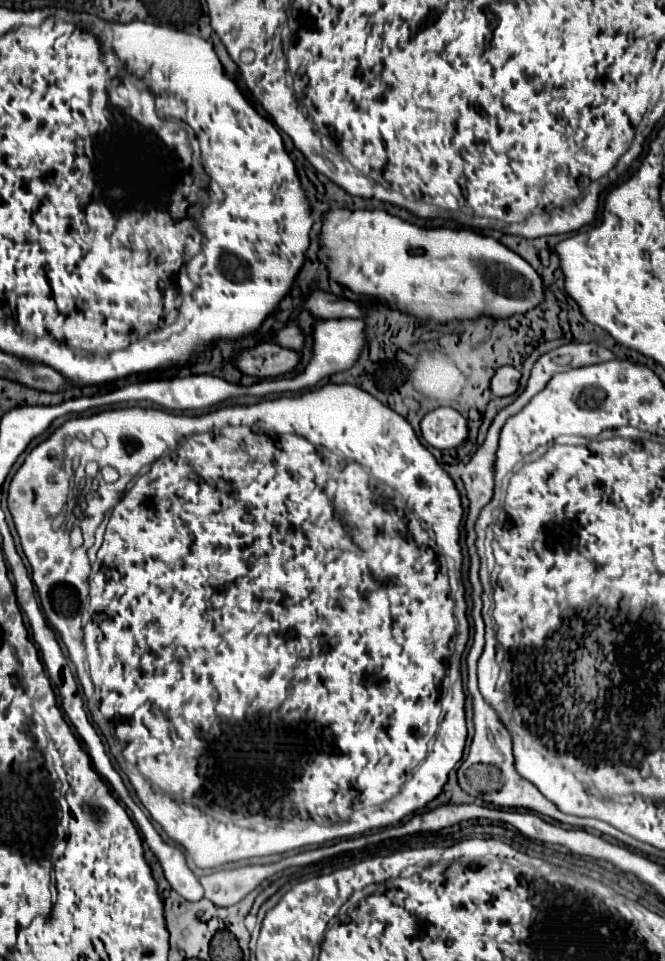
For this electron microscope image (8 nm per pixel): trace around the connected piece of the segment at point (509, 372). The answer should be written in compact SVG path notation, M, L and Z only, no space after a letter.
M501 366L495 372L493 380L491 380L491 392L495 396L509 396L509 394L513 394L517 390L519 378L521 378L521 374L519 374L517 368L513 368L513 366Z

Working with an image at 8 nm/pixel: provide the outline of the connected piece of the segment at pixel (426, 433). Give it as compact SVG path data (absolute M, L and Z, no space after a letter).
M437 408L423 416L421 434L429 446L449 450L467 438L467 422L453 408Z

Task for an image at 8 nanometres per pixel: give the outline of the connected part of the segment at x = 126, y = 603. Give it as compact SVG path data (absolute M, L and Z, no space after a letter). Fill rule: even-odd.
M325 384L325 386L321 386L321 388L319 388L319 390L309 390L309 392L305 392L305 394L299 394L299 396L283 396L283 398L277 398L277 400L265 400L265 402L259 402L259 404L253 404L253 406L225 406L225 408L219 408L219 410L215 410L215 412L209 412L209 414L201 414L201 416L181 416L181 414L171 414L171 412L169 412L169 411L165 411L165 410L163 410L163 409L154 409L154 408L151 408L151 409L145 409L145 408L141 408L141 407L136 407L136 406L134 406L134 407L129 407L129 406L127 406L127 407L120 407L120 408L109 408L109 409L106 409L106 410L105 410L105 411L104 411L104 410L102 410L102 411L100 411L100 412L99 412L99 413L97 413L97 414L93 414L93 415L92 415L92 416L77 416L77 417L75 417L75 418L74 418L74 417L73 417L73 418L71 418L71 420L67 420L67 422L65 422L65 424L63 424L63 425L62 425L62 426L61 426L61 428L57 428L57 430L55 430L55 432L53 432L53 434L51 434L51 436L49 436L49 438L47 438L47 440L45 440L45 442L41 442L41 444L39 444L39 446L35 446L35 448L33 448L33 450L31 450L31 454L29 454L29 456L27 456L27 458L25 458L25 462L23 462L23 466L21 466L21 468L19 468L19 470L17 470L17 474L15 474L15 476L13 476L13 480L11 480L11 486L9 486L9 498L7 498L7 504L9 504L9 512L11 512L11 514L13 514L13 522L15 522L15 528L17 528L17 534L19 534L19 538L21 538L21 548L23 548L23 552L25 552L25 556L27 556L27 560L29 560L29 564L31 564L31 568L33 568L33 574L31 574L31 578L33 578L33 582L35 582L35 586L37 586L37 594L39 594L39 600L41 600L41 606L43 606L43 612L45 612L45 618L47 618L47 620L49 620L49 624L51 624L51 626L53 626L53 628L55 628L55 630L57 630L57 632L59 632L59 636L61 636L61 640L63 640L63 644L65 644L65 646L67 646L67 650L69 650L69 658L71 658L71 662L73 662L73 664L75 664L75 670L77 670L77 678L79 678L79 682L81 682L81 686L83 686L83 688L85 688L85 654L87 654L87 668L89 668L89 676L91 676L91 680L93 680L93 684L95 684L95 688L97 688L97 692L95 692L95 694L97 694L97 698L95 698L95 702L97 702L97 710L99 710L99 712L101 712L101 714L103 714L103 718L105 718L105 720L107 720L107 724L111 724L111 726L107 726L107 728L109 728L109 730L111 730L111 734L113 734L113 736L115 736L115 740L117 740L117 744L119 744L119 746L121 746L121 754L123 754L123 758L125 758L125 760L127 760L127 762L129 762L129 764L133 764L133 766L135 766L135 770L139 770L139 772L141 772L141 774L145 774L145 776L147 776L147 778L151 778L151 780L145 780L145 776L141 776L141 774L139 774L139 772L131 772L131 770L125 770L125 774L127 774L127 778L129 778L129 782L131 782L131 784L133 784L133 788L135 788L135 792L137 792L137 796L139 796L139 800L141 800L141 804L143 804L143 806L145 806L145 808L147 808L147 810L149 810L149 814L151 814L151 818L153 818L153 820L155 820L155 822L157 822L157 824L161 824L161 828L163 828L163 830L165 830L165 834L167 834L167 836L169 836L169 838L171 838L171 840L175 840L175 842L177 842L177 844L181 844L181 846L183 846L183 848L185 848L185 850L187 850L187 854L189 854L189 856L191 856L191 858L193 858L193 862L195 862L195 864L197 864L197 866L199 866L199 868L215 868L215 866L221 866L221 864L225 864L225 862L237 862L237 860L247 860L247 858L253 858L253 856L267 856L267 854L283 854L283 852L289 852L289 850L295 850L295 848L303 848L303 846L321 846L321 844L325 844L325 842L329 842L329 840L335 840L335 838L349 838L349 836L353 836L353 834L363 834L363 832L367 832L367 830L375 830L375 828L383 828L383 826L389 826L389 824L395 824L395 822L399 822L399 820L401 820L401 818L405 818L405 816L407 816L407 814L413 814L413 812L415 812L415 810L421 810L421 808L423 808L423 806L425 806L425 804L427 804L427 802L431 802L431 800L433 800L433 798L435 798L435 796L437 796L437 794L439 794L439 792L441 792L441 790L443 790L443 784L445 784L445 782L447 782L447 774L449 774L449 772L451 772L451 770L453 770L453 768L457 768L457 766L459 766L459 760L461 760L461 754L463 754L463 748L465 748L465 740L467 740L467 726L465 726L465 710L463 710L463 704L465 704L465 694L463 694L463 688L461 688L461 652L463 652L463 648L465 648L465 644L467 644L467 638L469 638L469 622L467 622L467 614L466 614L466 612L467 612L467 603L466 603L466 600L465 600L465 590L463 590L463 584L461 584L461 562L463 562L463 556L461 556L461 546L459 546L459 524L461 524L461 516L463 516L463 508L461 508L461 498L459 498L459 492L457 492L457 488L455 488L455 484L453 484L453 480L451 480L451 478L449 478L449 474L447 474L447 472L445 472L445 470L443 470L443 468L441 468L441 466L439 466L439 462L437 462L437 460L435 460L435 458L433 458L433 454L431 454L431 452L429 452L429 450L427 450L427 448L425 448L425 446L423 446L423 444L421 444L421 442L419 442L419 440L417 440L417 436L415 436L415 432L413 432L413 428L411 428L411 426L409 426L409 422L407 422L407 420L405 420L405 418L401 418L401 416L399 416L399 414L397 414L397 412L393 412L393 410L391 410L391 408L389 408L389 406L385 406L385 404L381 404L381 402L379 402L379 400L377 400L377 398L373 398L373 396L371 396L371 394L367 394L367 392L365 392L365 390L361 390L361 388L357 388L357 386L351 386L351 384ZM83 452L85 452L85 460L87 460L87 461L88 461L88 460L89 460L89 461L97 461L97 463L98 463L98 464L99 464L99 466L100 466L100 467L104 467L104 466L113 466L113 468L115 468L115 470L117 470L117 472L119 472L119 480L117 480L117 482L113 482L113 484L105 484L105 482L103 482L103 486L101 486L101 490L99 490L99 496L97 496L97 498L95 498L95 500L91 500L91 506L89 506L89 508L87 508L87 534L85 534L85 542L83 542L83 544L81 544L81 546L77 546L77 548L73 548L73 546L71 546L71 538L69 538L69 532L67 532L67 530L65 530L65 528L59 528L59 530L53 530L53 518L55 518L55 516L57 516L57 514L59 514L59 512L61 512L61 508L63 508L63 504L65 504L65 498L67 498L67 488L69 488L69 480L71 480L71 458L75 458L75 456L81 456L81 454L83 454ZM57 466L59 466L59 468L63 468L63 470L65 470L65 466L67 466L67 478L63 478L63 486L59 486L59 488L57 488L57 480L55 480L55 474L57 474ZM143 466L149 466L149 468L147 468L147 472L145 472L145 474L141 474L141 476L139 476L139 480L137 480L137 482L135 482L135 486L133 486L133 488L131 488L131 490L127 490L127 492L125 492L125 486L127 486L127 482L129 482L129 480L131 480L131 478L133 478L133 476L135 476L135 474L137 474L137 472L139 472L139 470L141 470L141 468L143 468ZM109 508L113 508L113 514L111 514L111 518L109 518L109 524L107 524L107 530L105 530L105 540L103 540L103 546L101 546L101 548L99 548L99 552L97 552L97 562L95 562L95 564L93 564L93 568L91 568L91 566L89 566L89 558L87 558L87 550L89 550L89 548L91 548L91 546L93 546L93 536L95 536L95 530L97 530L97 526L99 526L99 524L101 524L101 520L103 520L103 514L105 514L105 512L107 512L107 510L109 510ZM451 570L453 570L453 572L457 572L457 586L453 586L453 588L451 588L451 582L449 582L449 572L451 572ZM217 592L223 592L223 608L221 608L221 612L219 612L219 610L215 610L215 612L213 612L213 596L215 596L215 594L217 594ZM87 600L89 600L89 614L91 614L91 620L89 620L89 622L87 622L87 624L85 624L85 628L83 628L83 626L81 626L81 622L83 622L83 620L81 620L81 606L83 606L83 604L85 604L85 602L87 602ZM263 600L265 600L265 602L267 602L267 606L263 606L263 604L261 604L261 602L263 602ZM235 612L243 612L243 616L241 616L241 618L237 618L237 620L235 620L235 622L241 622L241 624L235 624L235 628L231 628L231 626L229 626L229 624L227 624L227 622L229 622L229 620L227 620L227 618L229 618L229 614L235 614ZM427 736L431 736L431 738L435 738L435 740L433 740L433 750L431 750L431 752L425 752L425 746L427 746L427 744L429 744L429 740L431 740L431 738L427 738ZM151 782L153 782L153 784L157 784L157 788L159 788L159 790L163 790L163 792L167 792L167 794L171 794L171 796L167 796L167 794L157 794L157 792L153 792L153 786L151 786ZM357 786L365 786L365 792L359 792L359 790L357 790ZM215 818L225 818L225 820L231 820L231 818L233 818L233 820L235 820L235 818L237 818L237 822L241 822L241 818L247 818L247 820L249 820L249 824L235 824L235 822L219 822L219 820L215 820Z

